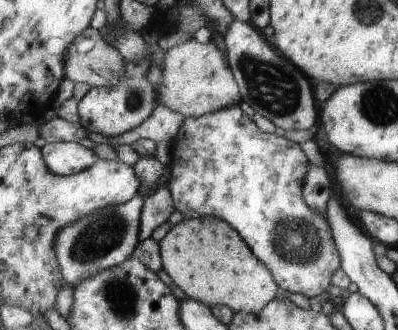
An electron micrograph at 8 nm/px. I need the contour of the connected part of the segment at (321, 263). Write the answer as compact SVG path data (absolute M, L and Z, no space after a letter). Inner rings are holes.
M239 103L216 110L212 113L204 114L200 117L186 117L183 126L179 129L177 136L172 142L171 151L171 175L167 181L167 185L172 190L174 205L176 210L180 211L184 218L214 216L221 220L226 220L229 224L233 224L233 228L237 228L241 232L241 236L245 238L245 242L249 244L255 256L259 260L264 261L272 270L273 276L280 286L280 292L294 292L304 294L305 296L319 296L326 292L332 286L332 276L342 267L342 258L336 245L336 240L330 225L330 222L323 215L319 215L304 199L304 182L310 169L309 158L305 154L305 150L301 148L300 143L292 142L275 133L263 132L255 120L251 116L247 116Z

